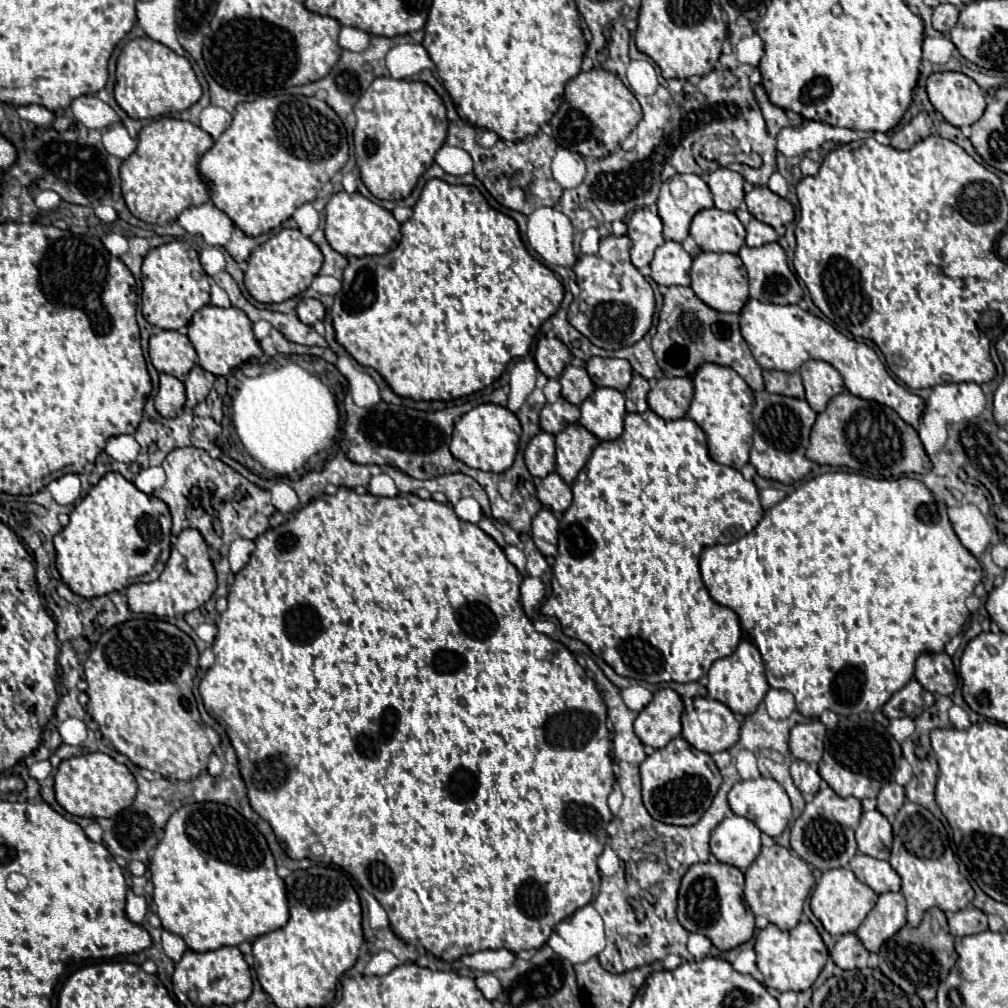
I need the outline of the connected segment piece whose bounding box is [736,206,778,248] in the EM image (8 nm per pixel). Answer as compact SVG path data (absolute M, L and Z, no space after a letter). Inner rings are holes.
M740 206L736 210L736 216L738 220L744 224L746 228L746 246L750 248L758 248L762 244L770 244L770 242L776 242L778 240L778 234L772 226L756 220L744 206Z

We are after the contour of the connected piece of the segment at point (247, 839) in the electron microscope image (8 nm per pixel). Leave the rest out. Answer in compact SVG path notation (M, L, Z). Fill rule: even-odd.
M200 802L200 804L188 804L182 806L180 810L176 810L168 824L164 826L164 838L160 840L160 844L156 846L156 854L150 860L150 874L152 874L152 884L154 884L154 904L158 906L158 916L162 920L162 928L178 934L184 938L186 946L194 952L210 952L222 946L238 946L242 942L250 942L262 934L268 934L272 930L282 928L288 922L288 902L286 902L286 890L284 890L284 880L280 880L280 876L276 874L276 864L272 858L272 852L268 850L266 838L258 832L258 828L246 820L242 814L238 814L234 808L224 806L224 804L216 804L216 802Z

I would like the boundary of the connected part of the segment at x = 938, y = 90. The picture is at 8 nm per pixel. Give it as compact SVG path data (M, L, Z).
M938 72L926 80L926 92L936 112L952 126L974 124L986 108L980 86L962 72Z

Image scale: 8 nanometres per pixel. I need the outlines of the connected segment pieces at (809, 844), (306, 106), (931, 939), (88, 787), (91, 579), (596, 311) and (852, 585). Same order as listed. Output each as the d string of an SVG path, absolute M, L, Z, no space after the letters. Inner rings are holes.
M822 782L820 792L814 796L810 804L806 804L802 816L792 826L790 844L792 850L808 864L818 868L820 872L830 868L846 868L848 862L856 856L856 840L854 828L858 826L862 814L862 806L856 798L840 798L828 784Z
M284 94L238 104L230 128L224 130L214 146L202 156L198 172L210 188L212 204L222 210L246 236L260 236L280 228L282 222L292 218L298 206L312 202L318 190L330 182L330 178L346 164L346 160L346 130L336 112L324 100Z
M930 908L924 914L920 926L904 926L900 928L878 952L878 968L884 976L888 976L894 984L898 984L904 992L920 996L924 1002L936 998L938 986L946 980L950 968L956 962L954 938L948 932L946 916L940 908Z
M92 752L60 762L54 776L54 792L58 804L68 814L80 818L112 818L132 804L136 796L136 780L132 772L124 764L118 764L112 756Z
M108 472L100 478L98 484L76 504L70 514L70 524L54 536L56 564L64 584L78 596L94 598L110 592L126 590L138 582L152 582L162 572L168 552L170 552L170 512L168 506L152 494L140 492L132 482L128 482L118 472Z
M606 236L600 240L600 248L596 254L582 254L576 264L574 264L574 274L576 282L580 286L580 296L570 304L568 310L568 320L570 324L582 332L594 346L604 348L604 350L618 350L630 344L636 344L650 328L652 316L654 316L654 294L650 284L644 280L644 276L632 266L630 262L630 238L628 236ZM578 302L586 302L586 312L578 308Z
M828 472L804 482L782 502L766 510L760 524L750 534L732 544L716 544L704 548L700 554L700 572L710 598L738 614L744 638L748 638L760 650L766 664L768 684L778 690L788 690L796 698L796 710L804 718L814 720L824 710L832 710L842 716L880 710L894 692L898 692L912 680L914 662L920 654L942 652L946 642L950 642L962 630L962 624L968 616L966 598L974 594L976 584L980 584L982 580L980 562L962 546L960 540L956 540L944 504L942 510L938 510L934 494L922 482L912 478L874 480L852 472Z

